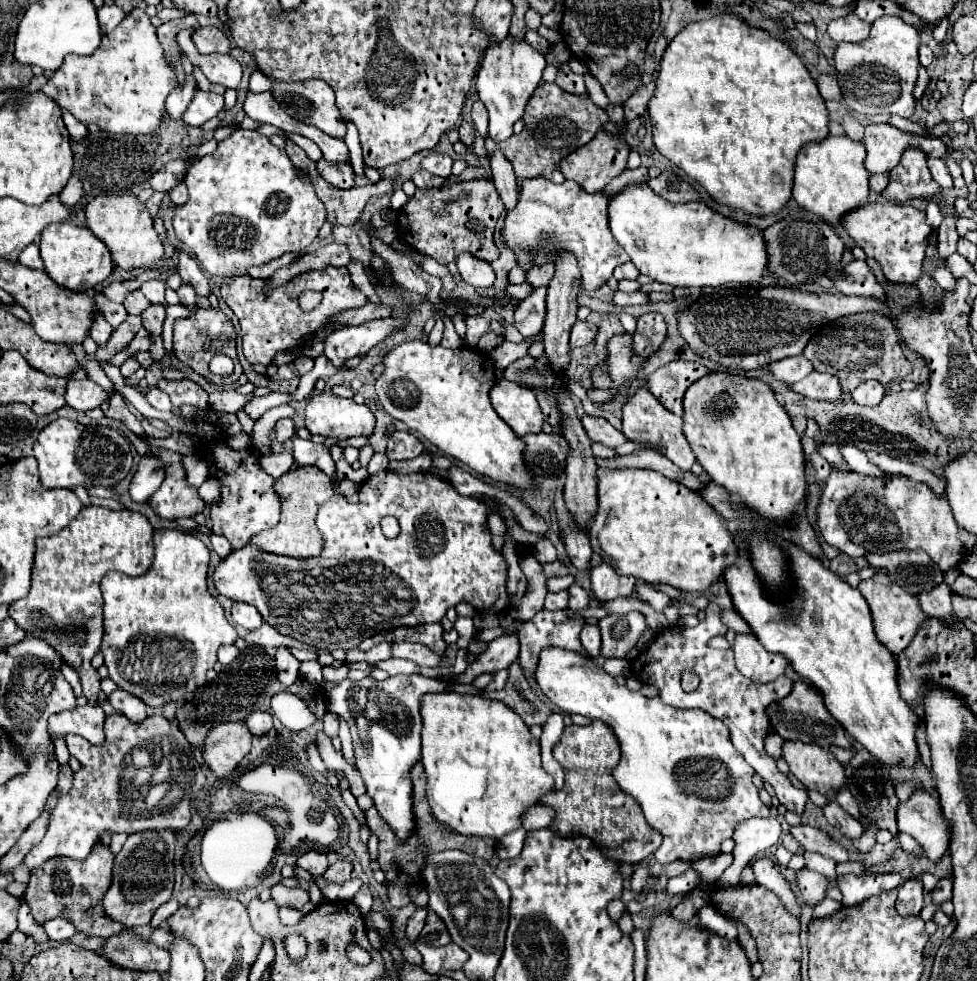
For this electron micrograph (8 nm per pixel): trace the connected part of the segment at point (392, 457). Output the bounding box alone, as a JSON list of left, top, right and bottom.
[387,431,423,461]

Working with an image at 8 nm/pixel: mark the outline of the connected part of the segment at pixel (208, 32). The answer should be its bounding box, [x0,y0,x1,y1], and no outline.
[193,25,231,55]

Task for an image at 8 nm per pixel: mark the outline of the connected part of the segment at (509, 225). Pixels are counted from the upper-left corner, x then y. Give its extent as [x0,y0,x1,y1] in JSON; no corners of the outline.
[505,177,629,291]

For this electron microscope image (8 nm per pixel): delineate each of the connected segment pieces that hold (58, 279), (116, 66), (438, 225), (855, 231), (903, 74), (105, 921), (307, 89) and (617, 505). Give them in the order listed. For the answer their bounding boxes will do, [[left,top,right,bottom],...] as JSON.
[[39,221,113,291],[43,9,179,135],[397,179,505,263],[841,203,931,283],[835,15,921,117],[25,841,123,937],[271,79,345,139],[589,469,737,593]]

